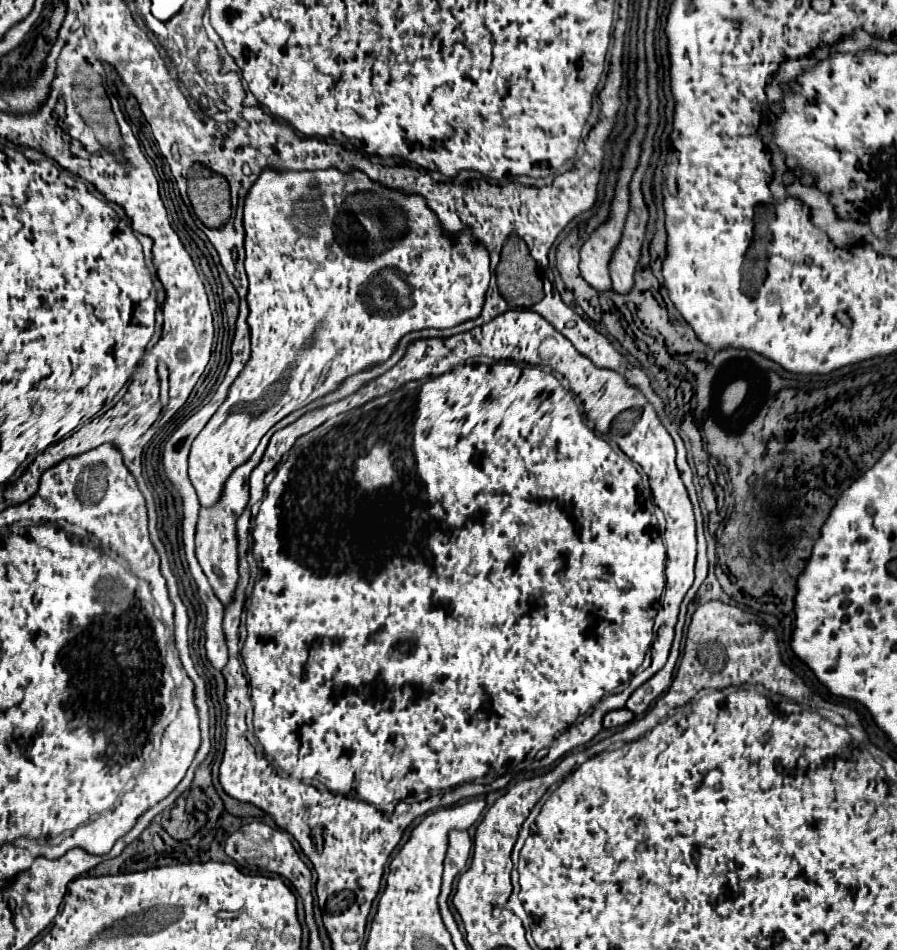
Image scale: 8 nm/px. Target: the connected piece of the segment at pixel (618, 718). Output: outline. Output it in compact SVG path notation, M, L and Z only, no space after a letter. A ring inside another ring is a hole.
M621 708L621 710L609 712L609 718L611 718L613 726L623 726L623 724L627 724L627 722L633 720L633 712L629 712L627 708Z

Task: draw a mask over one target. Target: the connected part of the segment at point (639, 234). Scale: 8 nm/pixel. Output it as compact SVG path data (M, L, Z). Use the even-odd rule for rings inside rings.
M635 182L631 186L631 212L625 224L625 232L609 264L611 278L613 278L613 290L617 294L629 294L633 290L635 268L641 258L647 220L649 220L649 208L643 200L639 182Z

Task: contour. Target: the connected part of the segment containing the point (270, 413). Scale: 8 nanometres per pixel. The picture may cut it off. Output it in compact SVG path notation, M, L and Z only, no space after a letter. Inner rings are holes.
M329 168L329 170L305 170L305 172L265 170L257 178L257 182L253 184L249 196L245 200L243 224L245 224L245 242L249 242L249 248L245 248L245 252L247 252L245 270L247 270L247 276L249 276L247 302L249 302L249 308L251 308L251 314L249 314L251 358L247 362L247 366L243 368L241 376L231 386L227 400L219 406L215 416L207 422L207 426L201 430L201 434L195 438L195 442L191 446L189 478L191 478L191 484L197 490L201 506L207 506L207 508L217 504L217 498L221 498L225 480L231 476L231 472L237 466L241 466L241 464L245 464L245 460L249 460L249 456L255 452L259 440L283 416L287 416L289 412L293 412L297 408L307 406L315 398L325 396L327 392L335 390L347 376L357 374L357 372L361 372L369 366L385 362L393 354L393 350L395 350L397 342L401 340L401 336L405 336L407 332L423 330L423 328L441 328L443 330L443 328L453 328L461 322L477 318L481 314L485 292L487 292L489 278L491 278L491 274L489 274L489 254L481 244L475 242L471 230L463 230L455 240L447 238L443 234L441 226L439 226L439 220L427 208L427 204L421 196L409 196L409 194L403 194L401 190L385 188L385 186L369 180L363 172L341 174L339 170L333 170L333 168ZM343 204L345 204L345 250L339 246L339 242L335 238L335 216L339 214Z

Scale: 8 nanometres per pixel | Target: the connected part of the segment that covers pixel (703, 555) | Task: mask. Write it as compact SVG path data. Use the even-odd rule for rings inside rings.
M683 482L687 492L689 492L689 498L693 502L693 508L695 508L695 518L697 518L697 564L695 564L695 584L693 584L693 592L697 592L697 588L701 586L701 582L705 580L707 576L707 542L705 542L705 534L703 534L703 516L701 516L701 510L699 510L699 502L697 502L697 494L695 494L695 486L693 482Z

